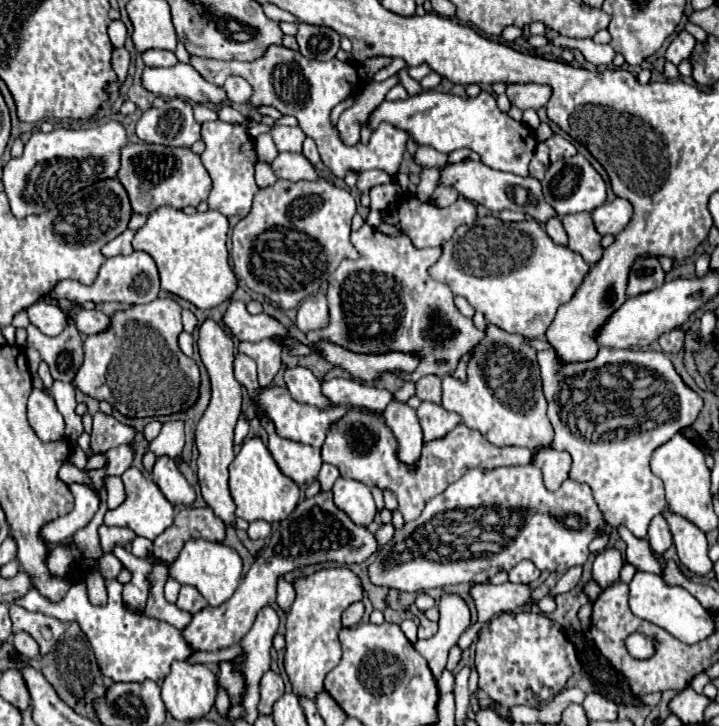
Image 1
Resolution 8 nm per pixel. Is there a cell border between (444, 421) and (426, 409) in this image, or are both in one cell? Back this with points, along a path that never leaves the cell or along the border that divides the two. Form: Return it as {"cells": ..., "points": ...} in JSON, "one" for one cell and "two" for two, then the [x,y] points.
{"cells":"one","points":[[436,416]]}

